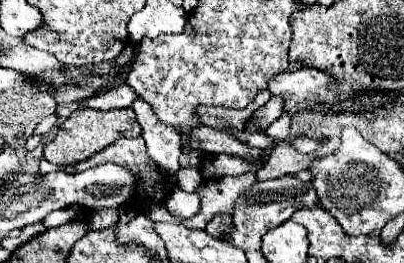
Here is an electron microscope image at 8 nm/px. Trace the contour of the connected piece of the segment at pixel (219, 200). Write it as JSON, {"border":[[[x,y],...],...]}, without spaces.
{"border":[[[249,171],[239,176],[221,176],[215,180],[205,180],[197,192],[201,194],[201,212],[189,220],[183,220],[187,228],[203,230],[205,224],[217,214],[227,212],[233,214],[235,200],[243,194],[245,188],[256,182],[254,171]]]}

